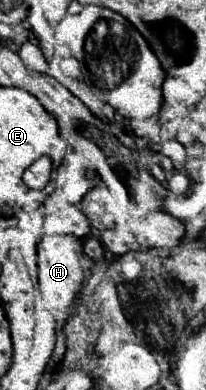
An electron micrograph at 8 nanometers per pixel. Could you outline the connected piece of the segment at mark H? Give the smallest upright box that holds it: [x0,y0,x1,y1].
[38,234,82,312]

